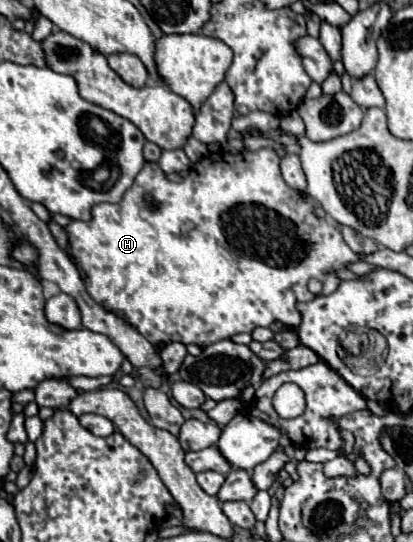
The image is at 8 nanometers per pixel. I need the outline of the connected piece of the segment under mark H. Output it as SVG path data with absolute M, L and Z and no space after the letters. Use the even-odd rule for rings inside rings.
M258 149L258 151L240 151L240 153L230 153L230 151L218 151L218 153L208 153L202 157L198 163L194 163L188 171L186 177L180 181L168 181L160 167L156 163L146 163L144 169L138 173L134 185L124 193L122 201L116 205L102 203L92 209L92 219L90 221L72 221L66 231L68 231L68 243L70 243L70 253L76 257L78 267L84 269L86 273L86 289L90 297L104 309L112 309L112 313L120 313L128 325L136 325L156 349L160 349L158 343L170 345L170 343L182 343L182 345L198 345L200 349L220 341L220 339L230 339L238 333L252 333L256 327L270 327L274 321L284 323L288 329L296 331L300 327L300 311L296 309L296 303L312 301L314 295L308 291L306 283L308 279L318 279L322 281L324 289L322 295L330 295L338 289L342 279L336 275L338 269L346 269L350 263L362 261L358 253L354 253L342 233L336 229L336 225L324 217L318 217L314 213L314 203L306 201L308 197L296 189L292 189L282 173L280 173L280 155L274 149ZM146 197L152 197L152 203L146 201ZM148 325L154 329L154 335L148 335Z

